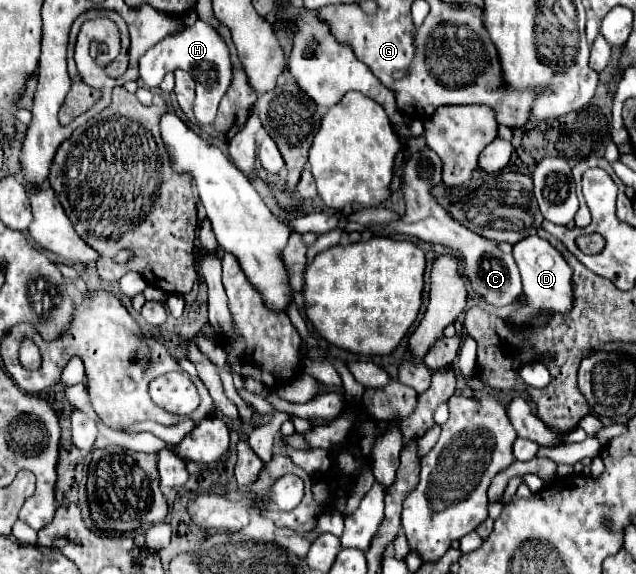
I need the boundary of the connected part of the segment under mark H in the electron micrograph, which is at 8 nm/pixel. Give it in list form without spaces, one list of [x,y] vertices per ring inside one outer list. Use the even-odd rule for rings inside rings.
[[[198,20],[194,26],[186,26],[180,34],[168,36],[166,40],[160,40],[158,44],[154,44],[138,60],[138,68],[140,68],[142,84],[150,90],[160,86],[166,72],[172,72],[176,68],[194,72],[194,80],[196,80],[196,110],[194,110],[194,114],[200,124],[210,124],[214,120],[218,102],[222,100],[222,96],[226,94],[226,90],[232,82],[232,62],[230,62],[228,46],[222,40],[222,36],[216,32],[216,28],[202,20]]]

